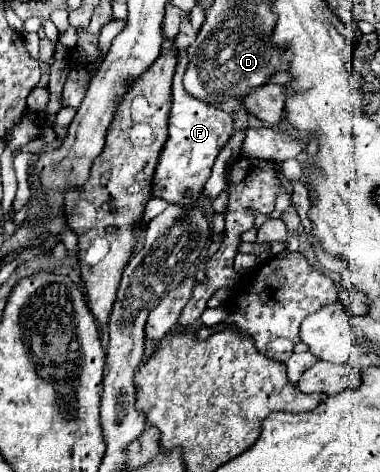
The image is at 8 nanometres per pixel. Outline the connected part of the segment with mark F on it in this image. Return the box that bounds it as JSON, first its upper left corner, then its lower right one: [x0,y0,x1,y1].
[153,48,233,202]

